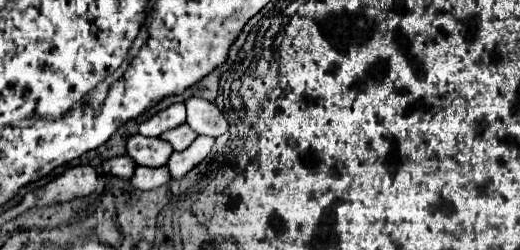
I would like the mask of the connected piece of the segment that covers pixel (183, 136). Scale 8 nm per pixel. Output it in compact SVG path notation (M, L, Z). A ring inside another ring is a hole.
M181 125L181 127L177 127L173 131L167 131L167 133L161 135L161 139L167 141L167 143L171 143L171 147L175 151L187 149L187 145L195 141L195 137L197 137L195 131L191 131L191 127L187 127L187 125Z

